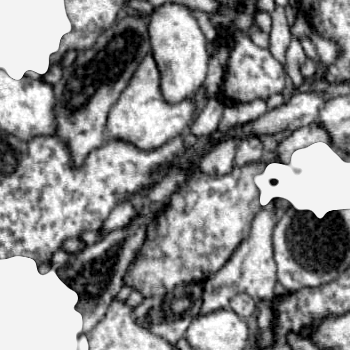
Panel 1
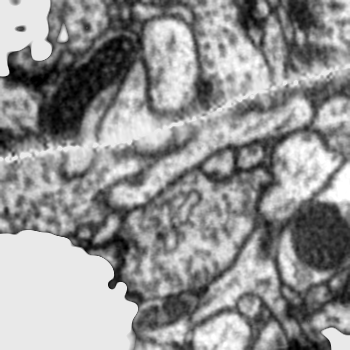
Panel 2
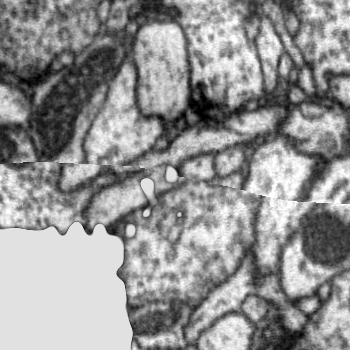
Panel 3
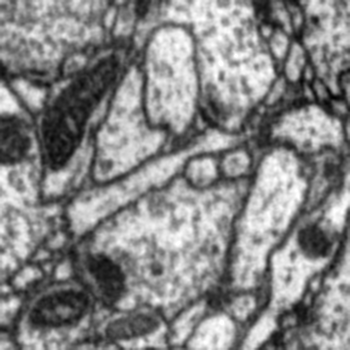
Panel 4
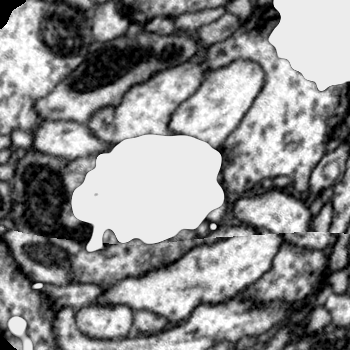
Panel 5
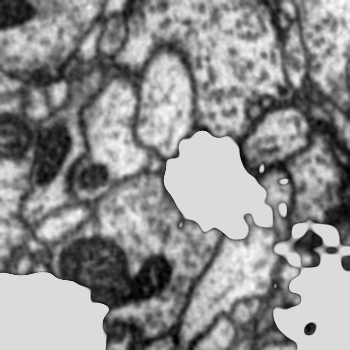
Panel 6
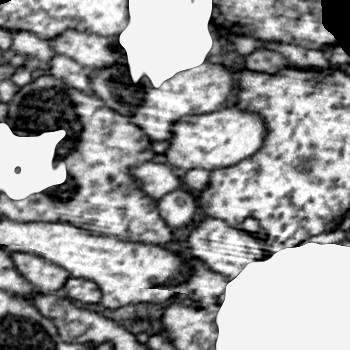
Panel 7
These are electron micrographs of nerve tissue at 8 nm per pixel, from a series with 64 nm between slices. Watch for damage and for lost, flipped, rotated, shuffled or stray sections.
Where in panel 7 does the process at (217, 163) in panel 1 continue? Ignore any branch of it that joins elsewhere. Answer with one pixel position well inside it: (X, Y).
(154, 181)

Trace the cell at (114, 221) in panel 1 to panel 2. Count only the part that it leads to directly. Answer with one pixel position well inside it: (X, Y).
(100, 237)

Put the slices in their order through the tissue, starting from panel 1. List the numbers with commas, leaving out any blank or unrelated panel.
1, 2, 3, 4, 5, 6, 7

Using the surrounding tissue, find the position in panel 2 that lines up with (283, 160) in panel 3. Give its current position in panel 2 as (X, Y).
(299, 159)

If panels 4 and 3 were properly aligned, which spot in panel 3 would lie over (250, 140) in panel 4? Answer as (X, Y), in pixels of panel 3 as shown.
(239, 140)

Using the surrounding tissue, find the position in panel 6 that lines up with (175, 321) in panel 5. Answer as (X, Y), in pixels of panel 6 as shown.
(264, 291)

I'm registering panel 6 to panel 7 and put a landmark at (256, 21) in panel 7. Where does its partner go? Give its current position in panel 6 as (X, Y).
(64, 36)

